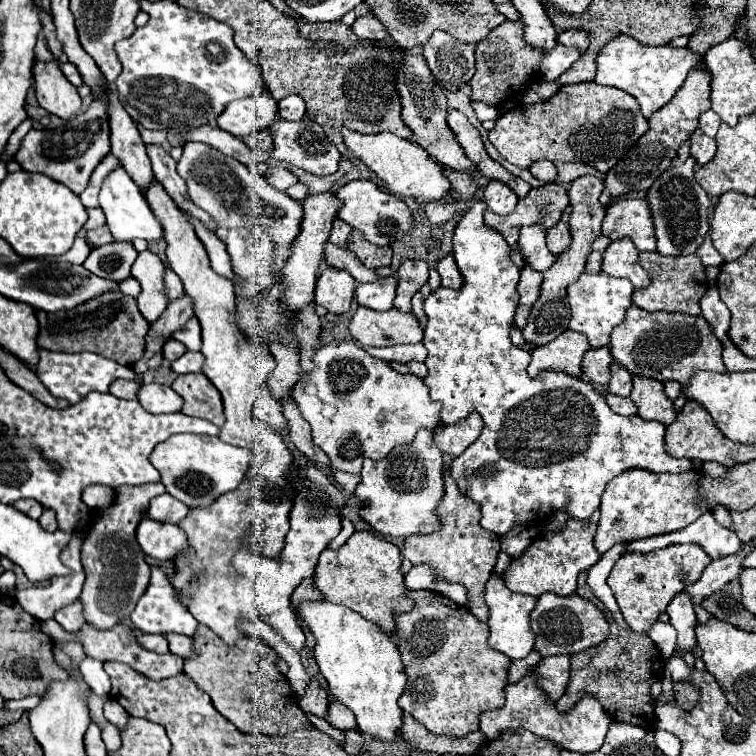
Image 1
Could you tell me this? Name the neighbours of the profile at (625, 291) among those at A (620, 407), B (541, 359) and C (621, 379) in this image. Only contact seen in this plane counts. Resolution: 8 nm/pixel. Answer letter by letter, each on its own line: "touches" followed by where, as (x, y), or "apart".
A: apart
B: touches (581, 332)
C: apart

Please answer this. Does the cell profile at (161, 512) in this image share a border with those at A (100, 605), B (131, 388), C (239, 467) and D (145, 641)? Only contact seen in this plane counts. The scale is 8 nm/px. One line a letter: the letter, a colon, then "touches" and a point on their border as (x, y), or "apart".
A: touches (150, 501)
B: apart
C: touches (178, 500)
D: apart

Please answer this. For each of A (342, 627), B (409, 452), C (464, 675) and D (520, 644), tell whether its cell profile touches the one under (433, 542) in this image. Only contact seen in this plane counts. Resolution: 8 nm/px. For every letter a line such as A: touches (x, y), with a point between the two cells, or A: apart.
A: apart
B: touches (435, 510)
C: touches (474, 615)
D: touches (485, 598)

